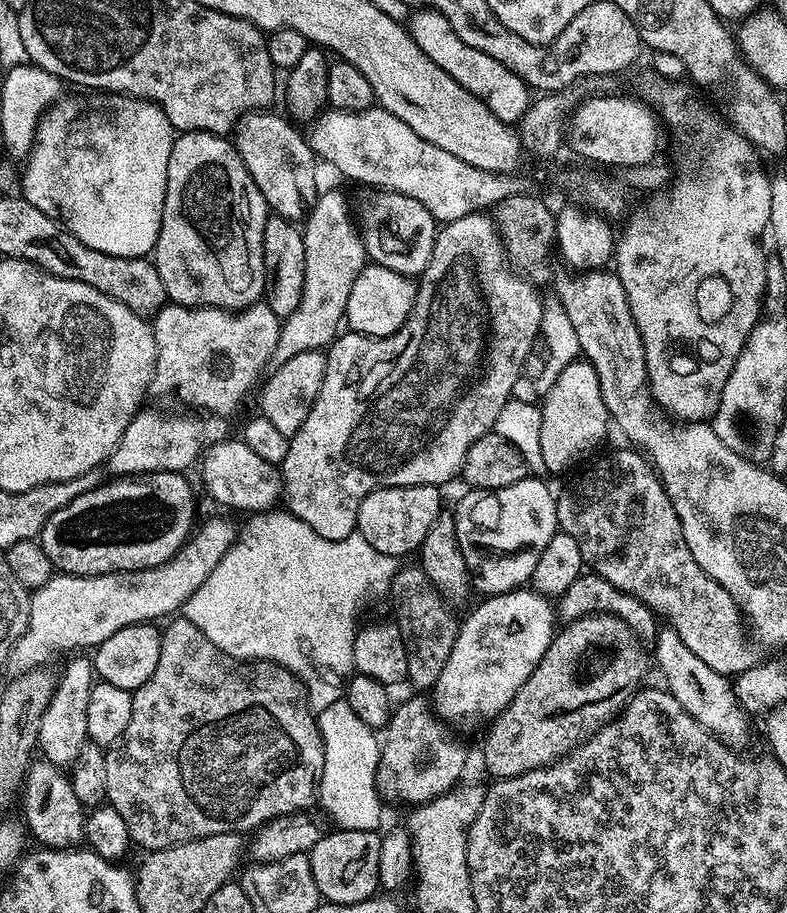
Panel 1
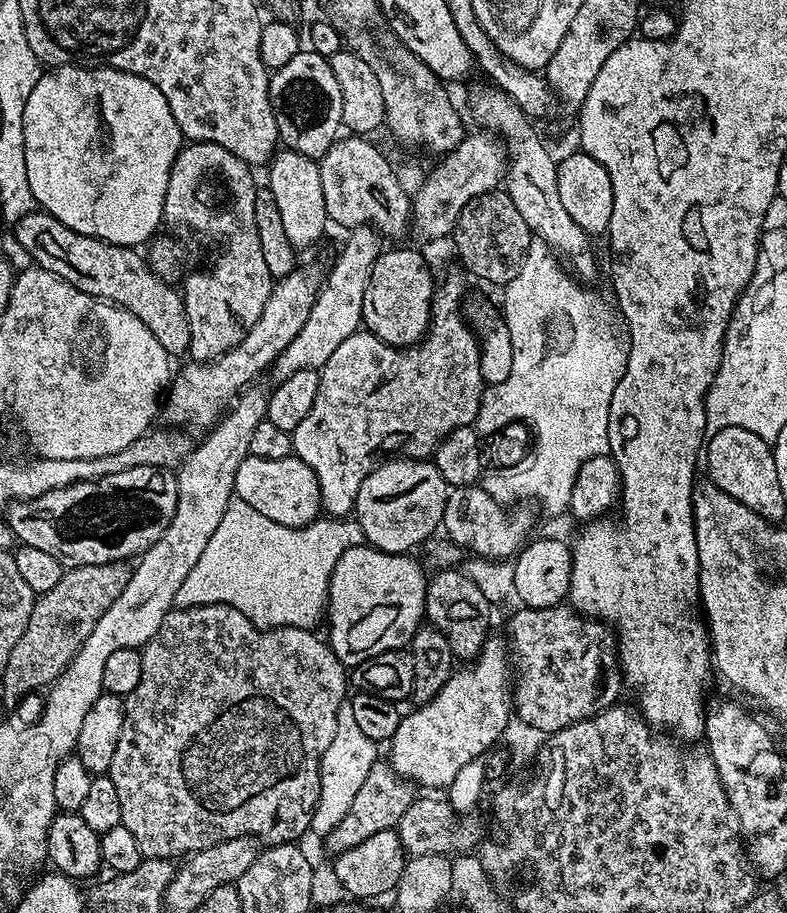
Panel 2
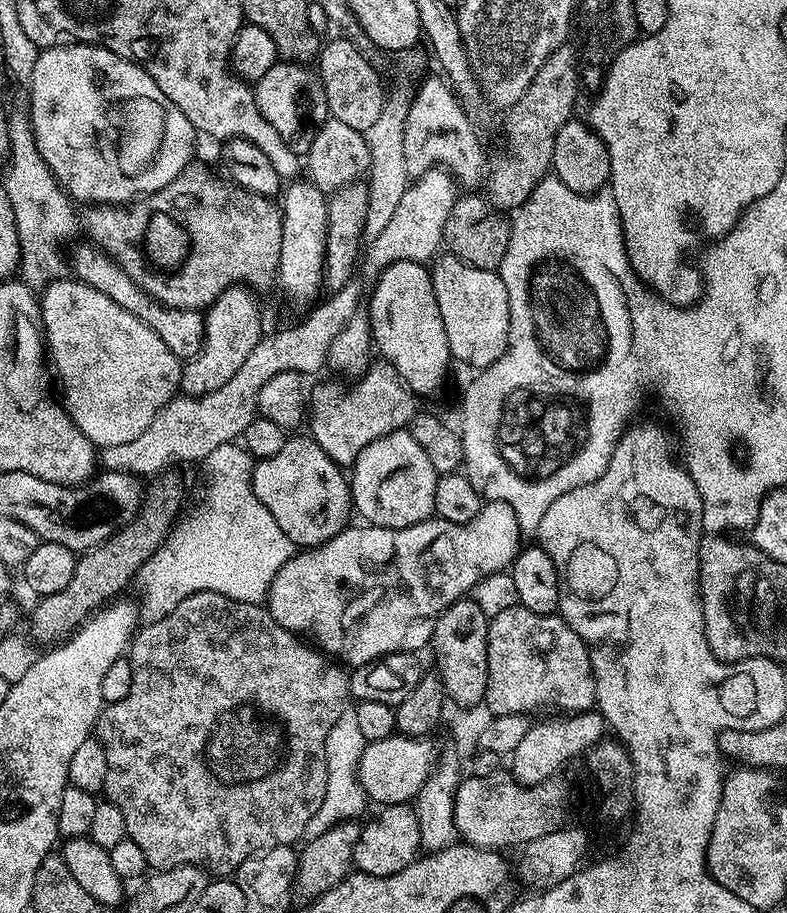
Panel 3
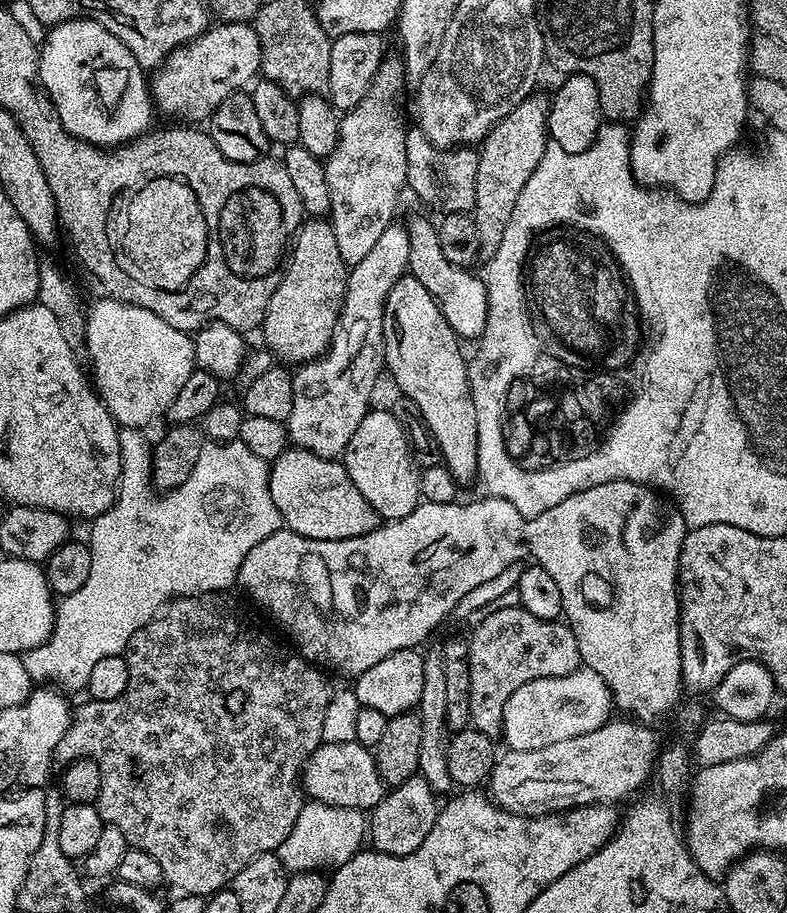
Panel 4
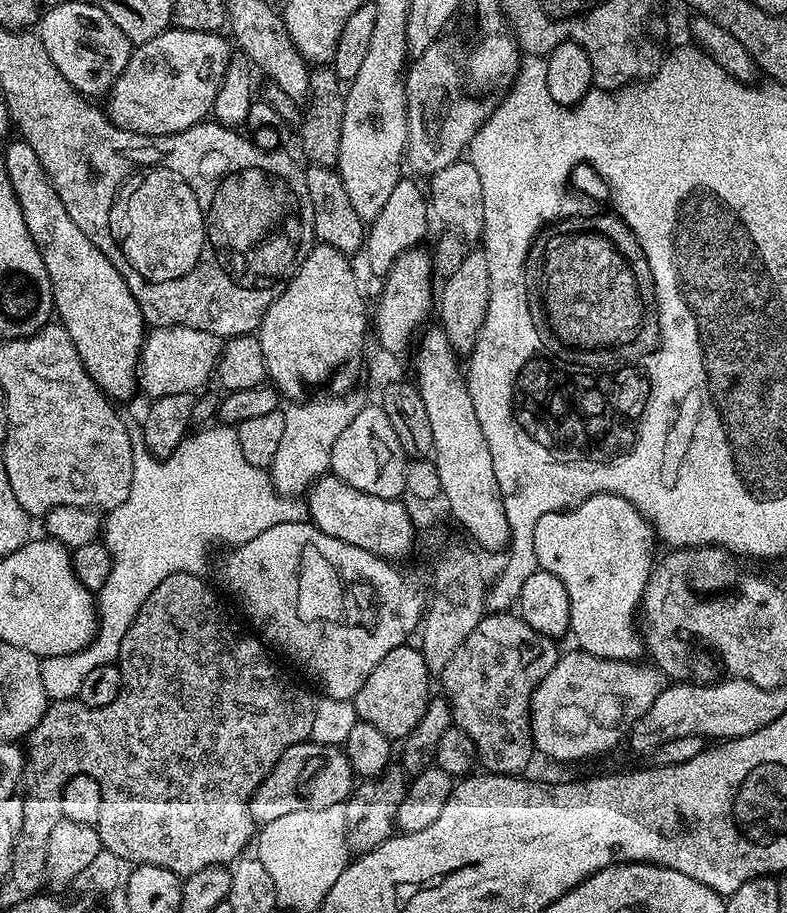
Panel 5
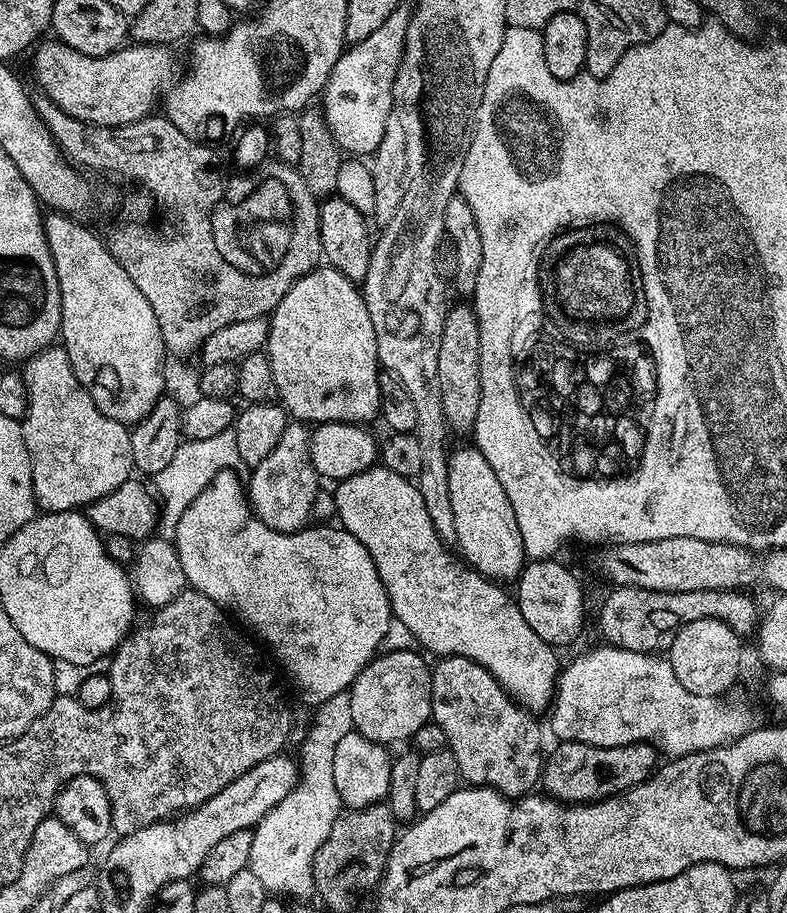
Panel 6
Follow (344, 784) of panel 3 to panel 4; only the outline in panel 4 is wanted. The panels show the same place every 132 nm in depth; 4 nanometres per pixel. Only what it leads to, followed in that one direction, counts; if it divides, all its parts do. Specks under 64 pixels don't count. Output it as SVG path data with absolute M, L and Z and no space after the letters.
M305 806L301 808L294 822L294 830L282 842L278 855L282 866L289 872L314 872L317 870L335 870L341 864L354 858L361 851L366 840L366 816L359 808L329 808L327 806Z

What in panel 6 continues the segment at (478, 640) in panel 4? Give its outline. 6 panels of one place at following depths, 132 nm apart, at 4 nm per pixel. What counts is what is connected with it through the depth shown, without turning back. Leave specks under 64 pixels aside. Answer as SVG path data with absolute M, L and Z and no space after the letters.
M446 656L435 661L432 668L432 719L431 723L437 724L442 728L442 733L445 734L445 742L448 751L454 754L454 762L458 762L458 770L460 771L460 779L465 785L475 786L478 788L493 788L495 792L500 792L502 795L509 798L519 798L527 796L533 791L532 788L541 783L542 773L544 770L544 762L546 759L545 753L540 753L540 724L535 715L529 712L527 708L517 704L508 691L494 679L491 674L482 666L478 666L478 662L474 662L470 658L462 658L461 656Z

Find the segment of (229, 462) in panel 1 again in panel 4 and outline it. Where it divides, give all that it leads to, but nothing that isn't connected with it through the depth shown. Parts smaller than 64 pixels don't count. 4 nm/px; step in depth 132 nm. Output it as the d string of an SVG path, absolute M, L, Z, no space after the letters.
M289 446L281 456L271 461L268 470L268 489L270 498L274 498L274 506L284 519L284 528L289 532L297 532L306 538L315 540L345 540L346 538L358 538L370 534L379 528L382 521L379 514L362 498L358 486L350 482L350 474L344 469L343 463L339 459L327 460L318 454L314 454L305 448Z

